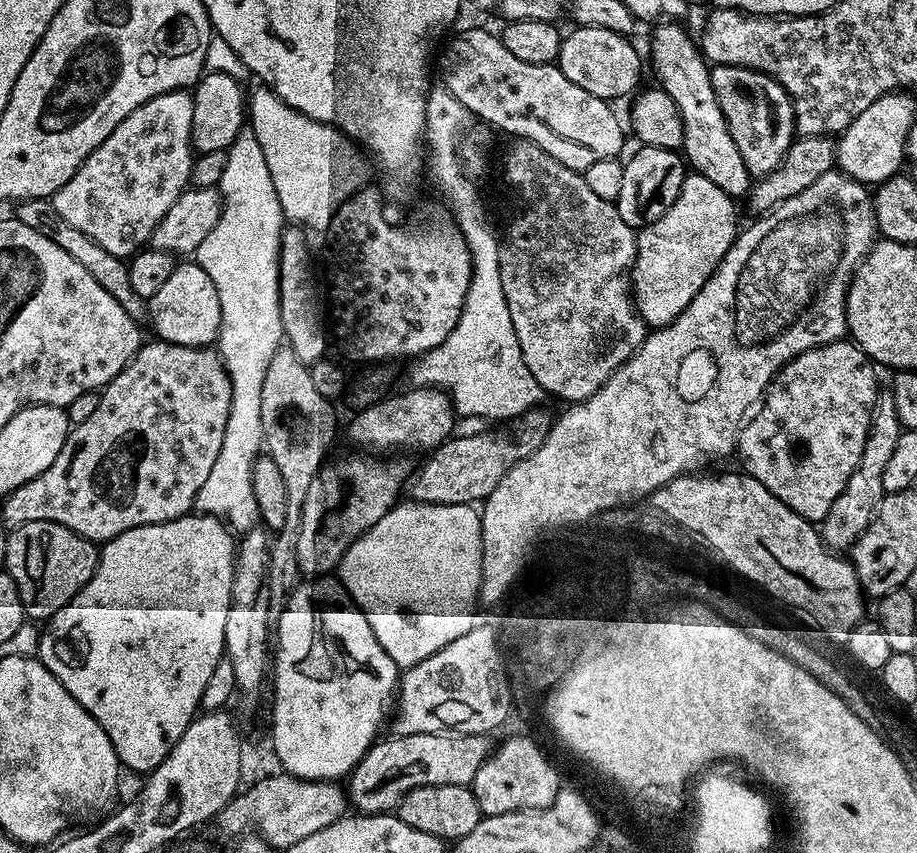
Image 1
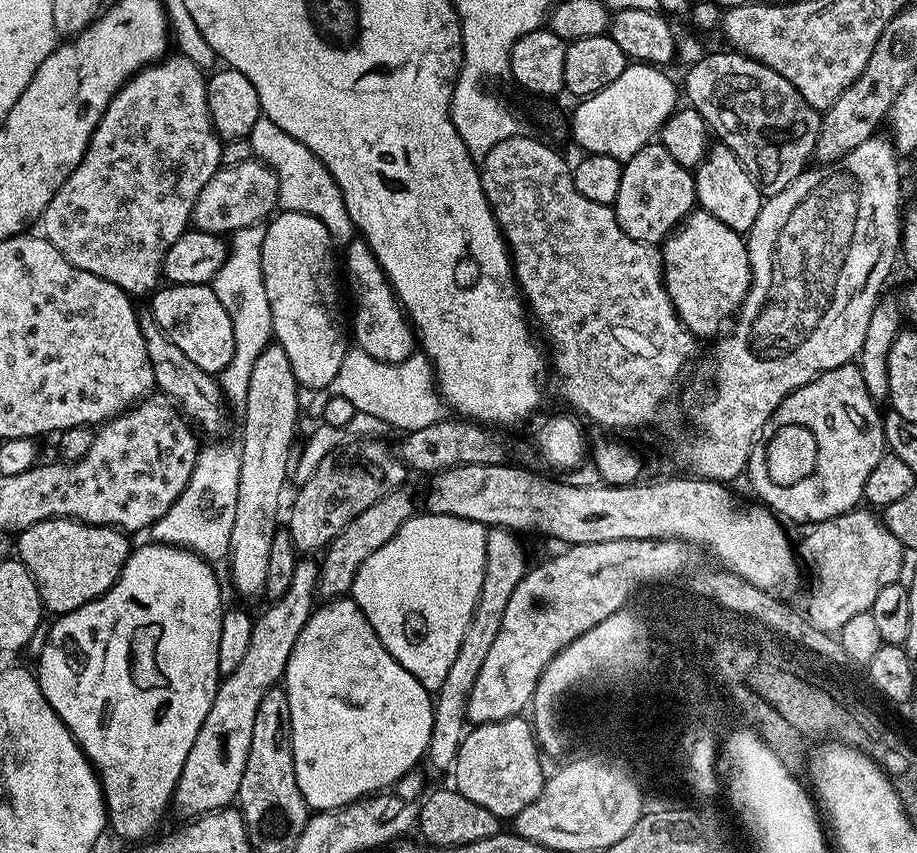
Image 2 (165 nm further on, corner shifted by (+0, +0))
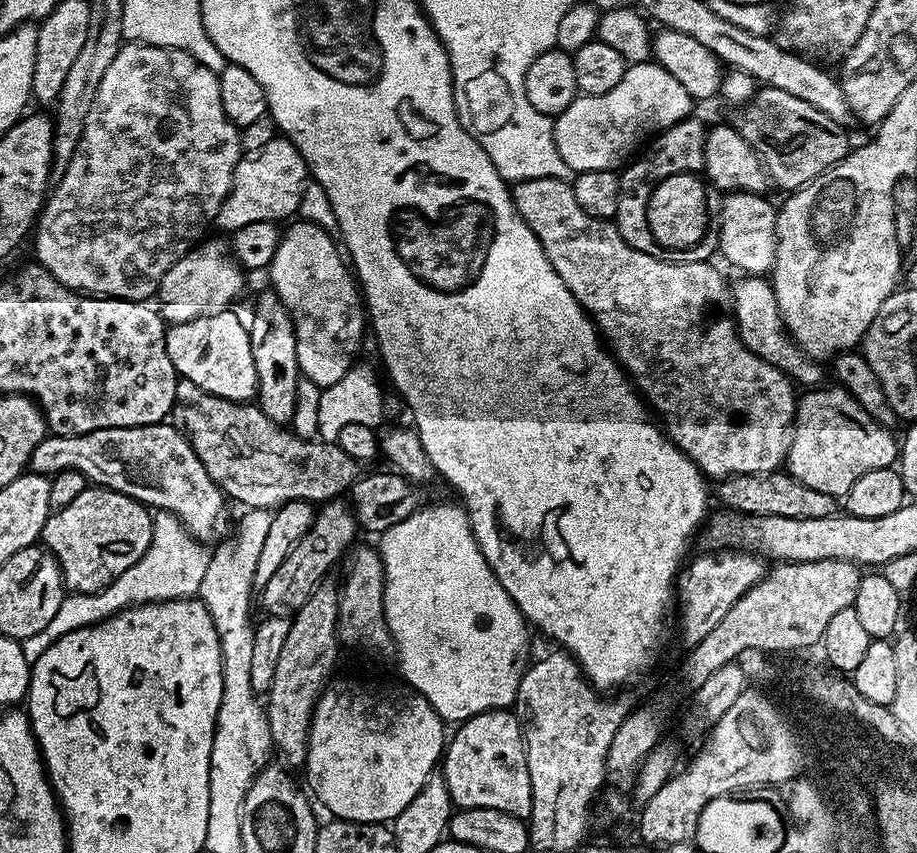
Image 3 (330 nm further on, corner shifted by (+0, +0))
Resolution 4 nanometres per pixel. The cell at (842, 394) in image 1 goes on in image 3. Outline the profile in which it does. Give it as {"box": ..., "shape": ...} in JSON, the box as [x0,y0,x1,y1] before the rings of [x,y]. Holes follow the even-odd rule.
{"box":[786,386,898,498],"shape":[[[816,386],[799,397],[792,438],[788,441],[786,471],[798,482],[843,498],[870,470],[893,467],[898,460],[898,440],[892,437],[885,425],[878,423],[842,386],[824,388]]]}

